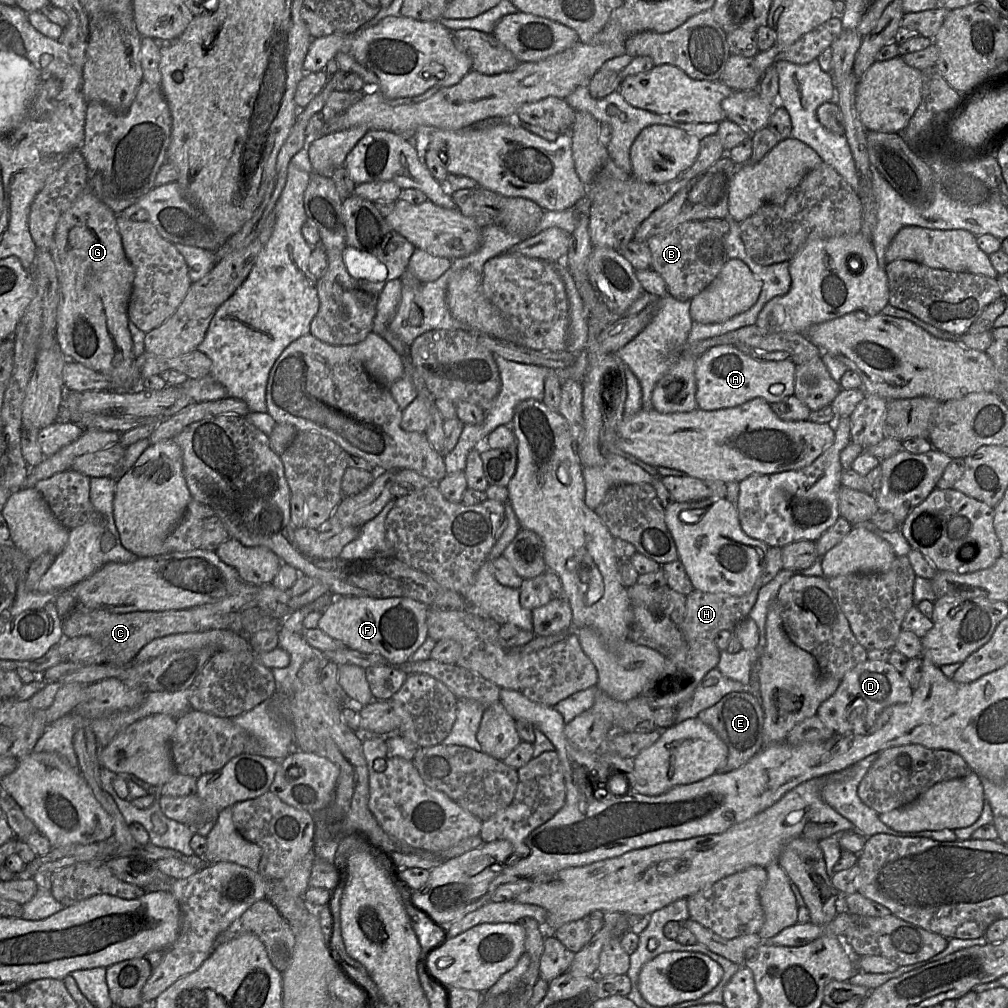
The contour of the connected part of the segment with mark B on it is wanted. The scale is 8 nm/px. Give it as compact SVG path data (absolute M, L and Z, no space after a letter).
M687 221L654 235L647 241L651 251L651 268L666 283L667 295L679 301L690 301L704 290L728 261L725 237L702 224Z

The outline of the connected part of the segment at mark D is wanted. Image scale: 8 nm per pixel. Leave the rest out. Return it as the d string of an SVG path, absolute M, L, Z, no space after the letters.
M866 660L845 674L833 695L819 706L816 715L834 733L865 735L885 708L909 703L912 693L913 690L903 674L888 661Z

